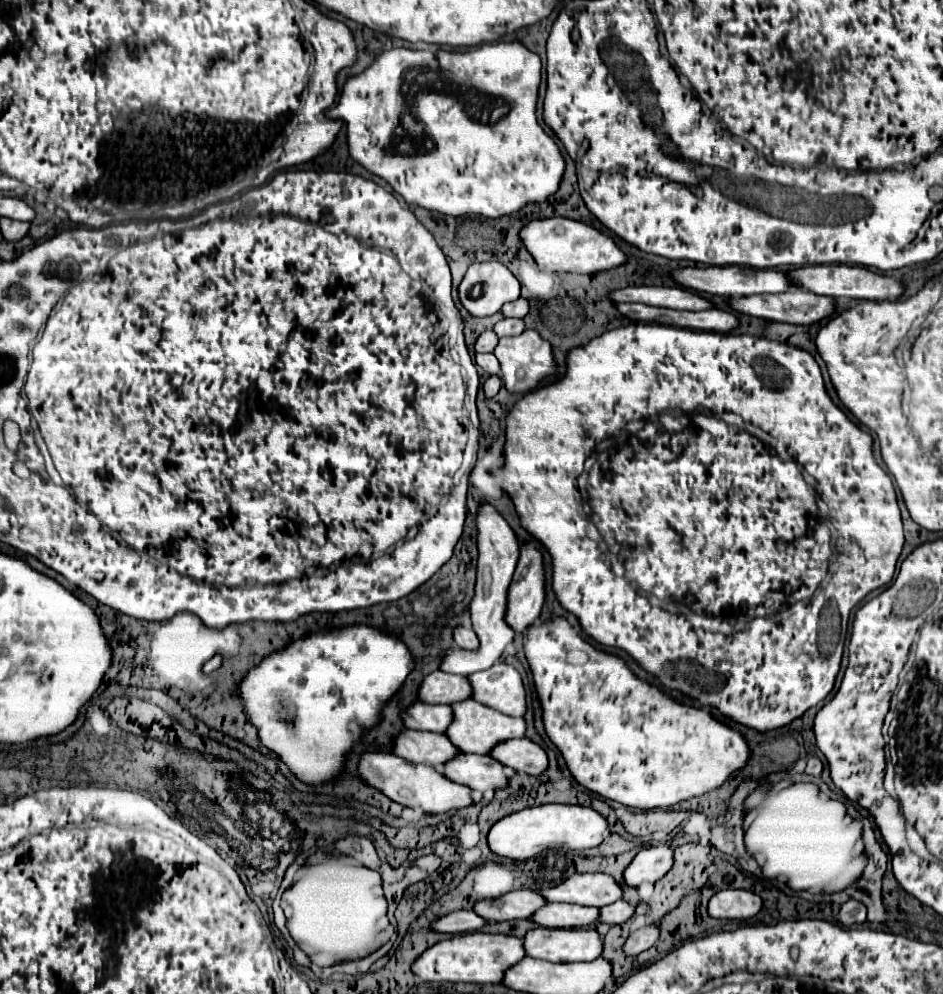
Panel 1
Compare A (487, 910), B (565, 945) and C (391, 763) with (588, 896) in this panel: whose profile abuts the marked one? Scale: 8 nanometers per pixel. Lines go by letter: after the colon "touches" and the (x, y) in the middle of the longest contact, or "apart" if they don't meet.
A: touches (542, 896)
B: apart
C: apart

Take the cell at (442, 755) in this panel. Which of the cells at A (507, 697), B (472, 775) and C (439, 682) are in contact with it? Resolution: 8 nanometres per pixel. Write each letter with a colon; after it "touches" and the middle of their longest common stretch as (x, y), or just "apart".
A: apart
B: touches (450, 760)
C: apart

